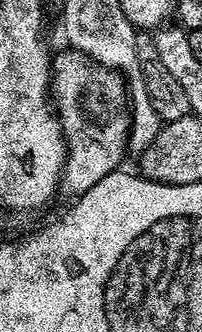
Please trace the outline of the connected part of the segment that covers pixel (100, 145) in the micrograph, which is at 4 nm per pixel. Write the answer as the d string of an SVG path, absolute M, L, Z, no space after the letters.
M63 49L51 64L51 97L67 142L61 187L78 197L122 164L123 150L129 147L129 87L120 72L93 62L80 51Z

